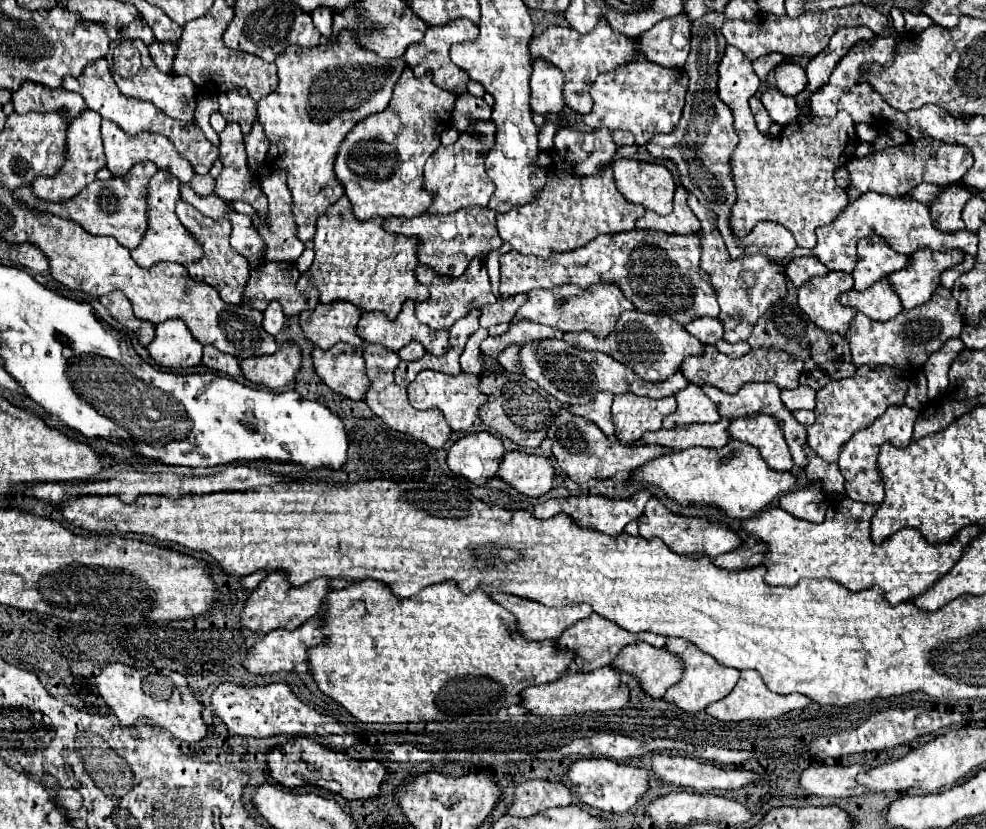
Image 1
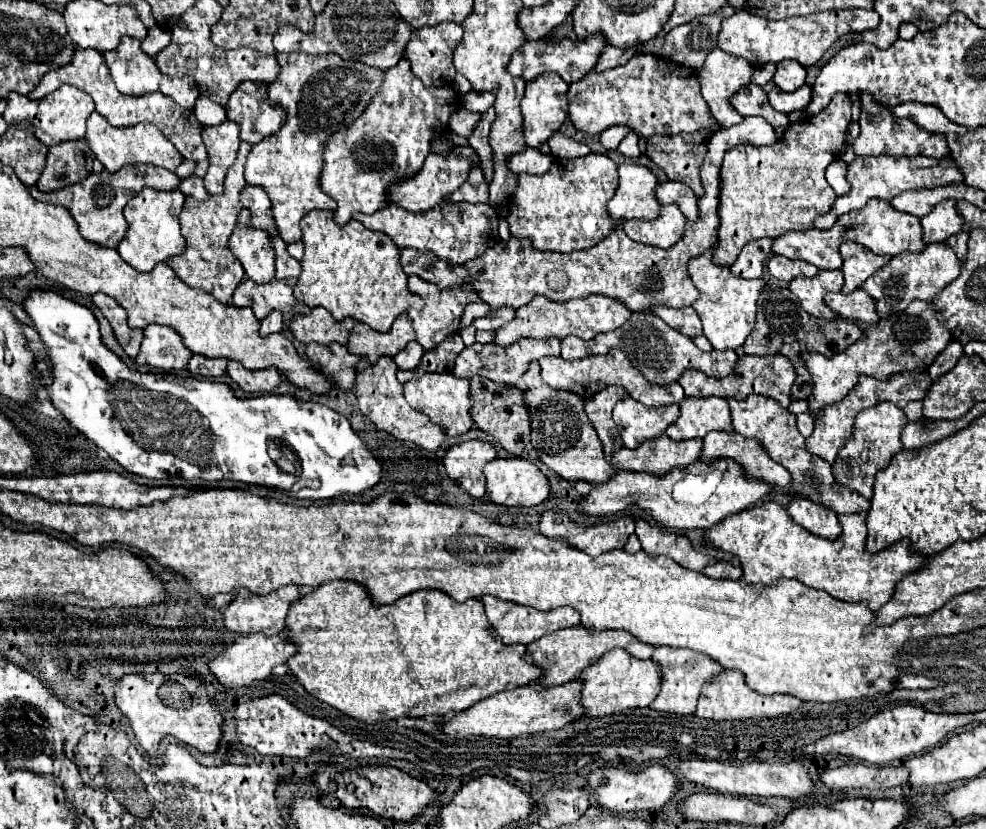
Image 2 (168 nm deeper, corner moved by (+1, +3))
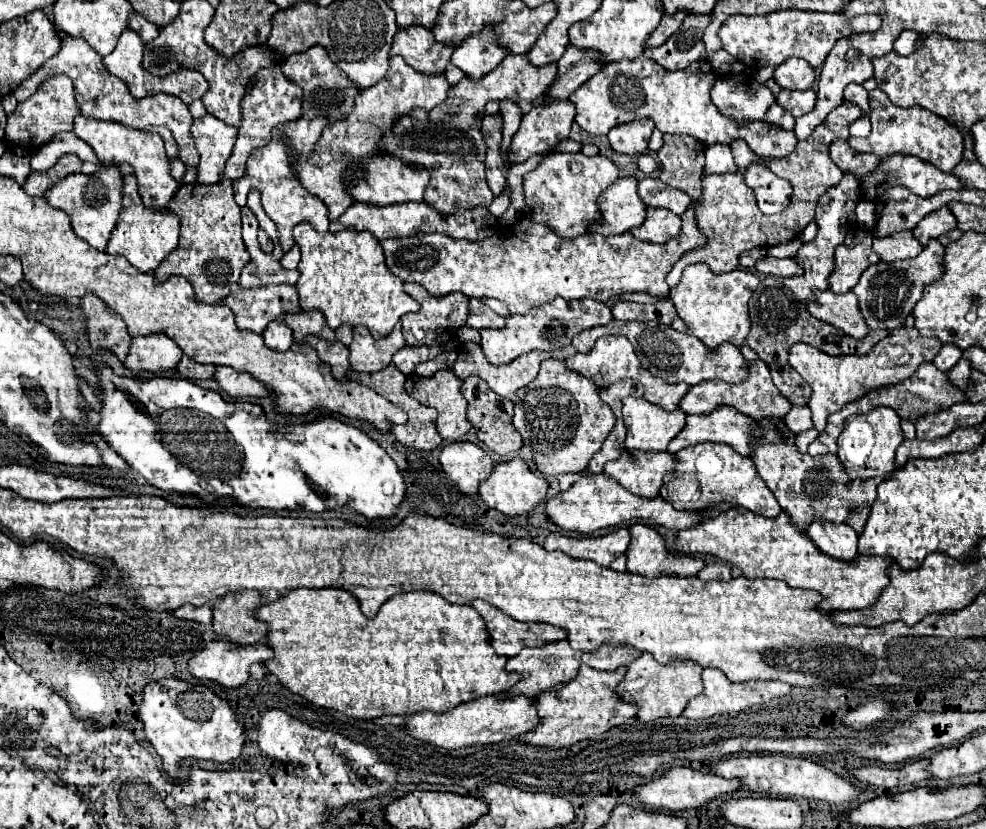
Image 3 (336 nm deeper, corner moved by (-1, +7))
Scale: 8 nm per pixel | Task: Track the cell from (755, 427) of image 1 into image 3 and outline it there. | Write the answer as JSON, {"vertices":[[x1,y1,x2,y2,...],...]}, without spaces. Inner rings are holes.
{"vertices":[[695,444,693,448,683,448,677,452,677,458,679,464,675,468,675,476,667,476,659,492,673,504,673,508,705,510,709,506,717,506,719,502,731,502,767,518,773,518,781,512,777,498,773,498,773,492,769,492,767,484,761,480,753,460,733,452,729,444],[681,474,685,474,685,478],[691,474,695,474,695,478]]}

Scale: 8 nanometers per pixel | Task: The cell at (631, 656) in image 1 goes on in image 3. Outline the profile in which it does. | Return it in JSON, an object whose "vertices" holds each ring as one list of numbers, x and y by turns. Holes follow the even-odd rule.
{"vertices":[[581,666,575,680,569,684,557,684,549,692,537,696,537,712,543,718,539,726,527,732,521,740,535,746,567,748,579,740,597,738,613,726,623,724,637,714,637,704,629,704,617,696,617,686,623,680,627,668,617,668,617,672,597,672,595,668]]}

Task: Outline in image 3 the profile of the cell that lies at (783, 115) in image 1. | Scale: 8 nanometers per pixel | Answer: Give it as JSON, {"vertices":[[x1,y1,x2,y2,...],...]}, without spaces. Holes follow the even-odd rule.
{"vertices":[[781,90,777,96,777,104,791,112,795,118,807,114,815,106,815,92,813,90]]}

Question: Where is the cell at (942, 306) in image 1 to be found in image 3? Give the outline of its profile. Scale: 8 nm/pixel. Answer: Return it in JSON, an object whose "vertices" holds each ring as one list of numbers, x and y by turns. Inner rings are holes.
{"vertices":[[901,326,893,330,889,336,879,340,871,352,865,356,829,356,809,344,793,344,789,352,789,364,803,376,803,380,813,388,811,400,809,400,809,410,813,414,813,426,817,430,823,430,827,424,827,416,841,410,847,402,861,398,865,392,875,390,879,386,889,386,897,384,905,378,909,378,921,362,931,362,939,350,941,350,941,340,937,338,921,338,915,326,907,328]]}

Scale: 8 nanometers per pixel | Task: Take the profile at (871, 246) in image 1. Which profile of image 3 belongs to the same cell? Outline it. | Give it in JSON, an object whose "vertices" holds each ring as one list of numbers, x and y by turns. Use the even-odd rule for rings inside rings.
{"vertices":[[861,226,849,228,845,242,835,250,835,270,829,278,831,290,837,294,849,292,857,280,861,278,863,270,871,264,877,264,881,258,871,248,873,232]]}

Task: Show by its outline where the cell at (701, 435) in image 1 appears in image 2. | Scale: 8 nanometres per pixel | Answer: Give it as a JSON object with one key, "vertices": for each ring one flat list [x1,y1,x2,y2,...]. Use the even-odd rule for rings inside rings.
{"vertices":[[659,436,659,440,651,440,651,444,643,444,643,448,621,448,611,456,611,466,623,472,647,472,653,476,665,476,673,468,687,468,699,458,699,440,683,440,683,444,673,444,667,436]]}

